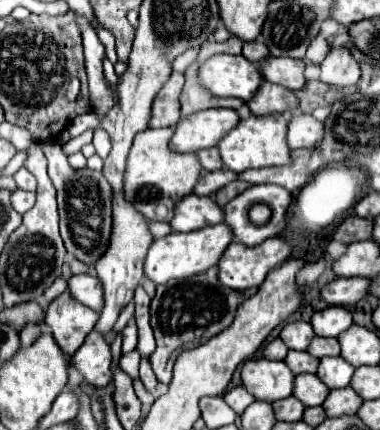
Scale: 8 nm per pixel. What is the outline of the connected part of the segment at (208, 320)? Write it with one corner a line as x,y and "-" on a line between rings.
209,268
203,274
191,276
187,280
171,280
167,284
157,286
157,294
151,300
151,328
155,332
157,348
151,354
151,366
159,382
171,382
173,362
177,358
175,350
183,352
193,346
207,342
209,338
223,332
235,318
235,312
243,300
253,296
257,288
249,290
233,290
219,282
219,268

